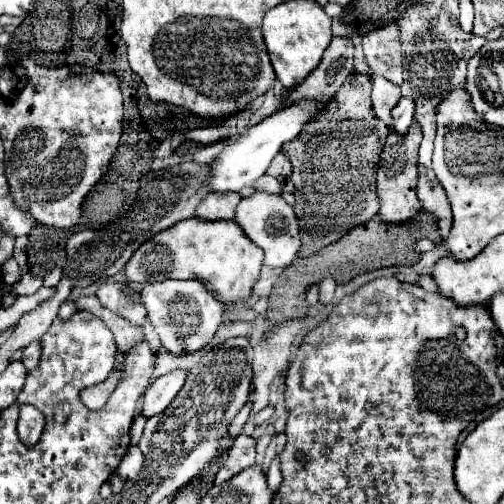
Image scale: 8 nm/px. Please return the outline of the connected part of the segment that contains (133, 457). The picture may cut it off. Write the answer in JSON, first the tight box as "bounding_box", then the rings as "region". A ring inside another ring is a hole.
{"bounding_box":[117,445,143,481],"region":[[[131,445],[131,447],[129,447],[129,453],[123,457],[117,473],[127,481],[127,479],[133,479],[133,477],[141,471],[141,465],[143,465],[141,451],[139,451],[135,445]]]}

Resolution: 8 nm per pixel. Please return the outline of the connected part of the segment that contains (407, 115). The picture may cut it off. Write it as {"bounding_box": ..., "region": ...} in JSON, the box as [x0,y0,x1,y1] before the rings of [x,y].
{"bounding_box":[391,97,415,133],"region":[[[401,97],[399,103],[393,107],[391,111],[391,119],[393,119],[393,131],[395,133],[407,133],[407,129],[413,123],[413,113],[415,113],[415,103],[409,97]]]}

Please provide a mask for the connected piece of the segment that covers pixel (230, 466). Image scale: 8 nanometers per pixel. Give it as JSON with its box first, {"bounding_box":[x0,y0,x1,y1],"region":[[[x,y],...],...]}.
{"bounding_box":[213,435,255,485],"region":[[[239,435],[235,439],[233,447],[229,449],[229,453],[227,453],[221,469],[217,471],[213,483],[219,485],[219,483],[231,479],[233,475],[241,473],[243,469],[251,467],[253,463],[255,463],[255,441],[249,435]]]}

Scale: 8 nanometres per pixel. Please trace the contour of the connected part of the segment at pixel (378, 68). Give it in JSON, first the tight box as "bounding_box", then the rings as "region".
{"bounding_box":[361,23,403,85],"region":[[[397,23],[361,35],[361,45],[373,75],[381,75],[397,85],[403,83],[401,31]]]}

